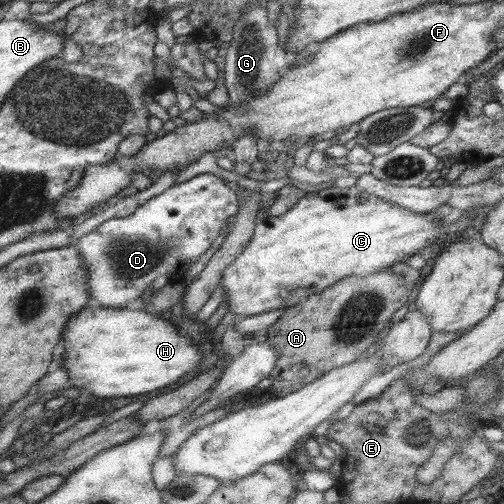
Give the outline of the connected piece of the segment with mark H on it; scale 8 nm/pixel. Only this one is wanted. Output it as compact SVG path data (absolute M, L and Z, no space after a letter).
M138 305L121 308L85 308L72 314L66 321L61 333L63 357L60 368L67 373L68 386L88 391L99 398L117 398L147 394L162 390L185 373L193 372L199 366L203 354L195 348L195 341L181 336L174 325L162 319L158 312L145 310Z

